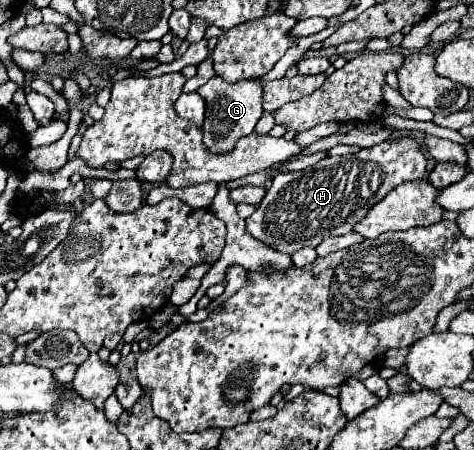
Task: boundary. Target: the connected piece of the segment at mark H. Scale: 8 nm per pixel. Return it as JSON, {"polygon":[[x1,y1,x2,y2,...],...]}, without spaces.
{"polygon":[[410,137,384,141,376,147,360,149,354,155,326,157,306,171,276,175,262,203,246,219,246,231,266,245,292,255,302,247,316,247,330,235,352,233,354,223,394,187,424,177,424,173,426,157]]}

